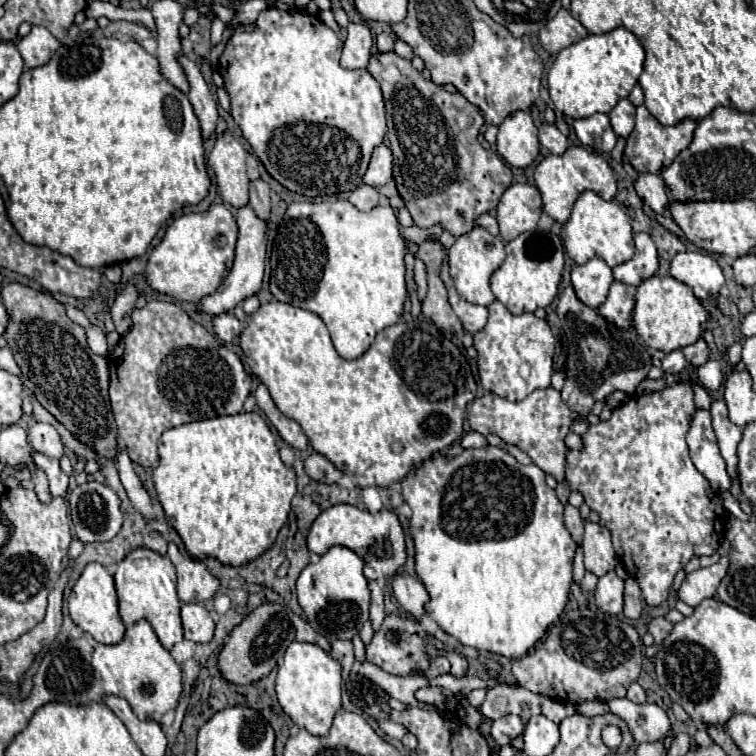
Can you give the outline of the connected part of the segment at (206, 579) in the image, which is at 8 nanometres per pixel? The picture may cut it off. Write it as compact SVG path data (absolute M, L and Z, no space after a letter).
M176 546L168 548L168 558L178 572L178 598L182 602L204 602L214 598L220 588L220 580L210 574L204 562L184 560Z

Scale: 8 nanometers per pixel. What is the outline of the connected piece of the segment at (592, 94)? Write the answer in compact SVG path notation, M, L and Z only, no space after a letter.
M626 28L608 34L590 34L584 40L560 50L548 72L548 90L554 106L568 118L588 118L592 114L608 114L618 100L626 98L638 82L644 68L644 48Z

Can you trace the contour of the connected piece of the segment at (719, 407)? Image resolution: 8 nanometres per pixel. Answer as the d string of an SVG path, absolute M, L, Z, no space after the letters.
M712 400L710 412L712 412L712 426L718 438L720 454L728 466L728 474L736 478L736 464L738 464L736 448L738 448L738 442L742 440L742 430L728 420L728 408L724 400Z

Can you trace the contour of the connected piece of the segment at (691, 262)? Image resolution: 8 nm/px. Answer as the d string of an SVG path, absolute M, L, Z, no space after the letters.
M680 252L672 258L670 276L692 288L694 296L700 300L716 298L724 286L724 274L718 262L700 252Z

